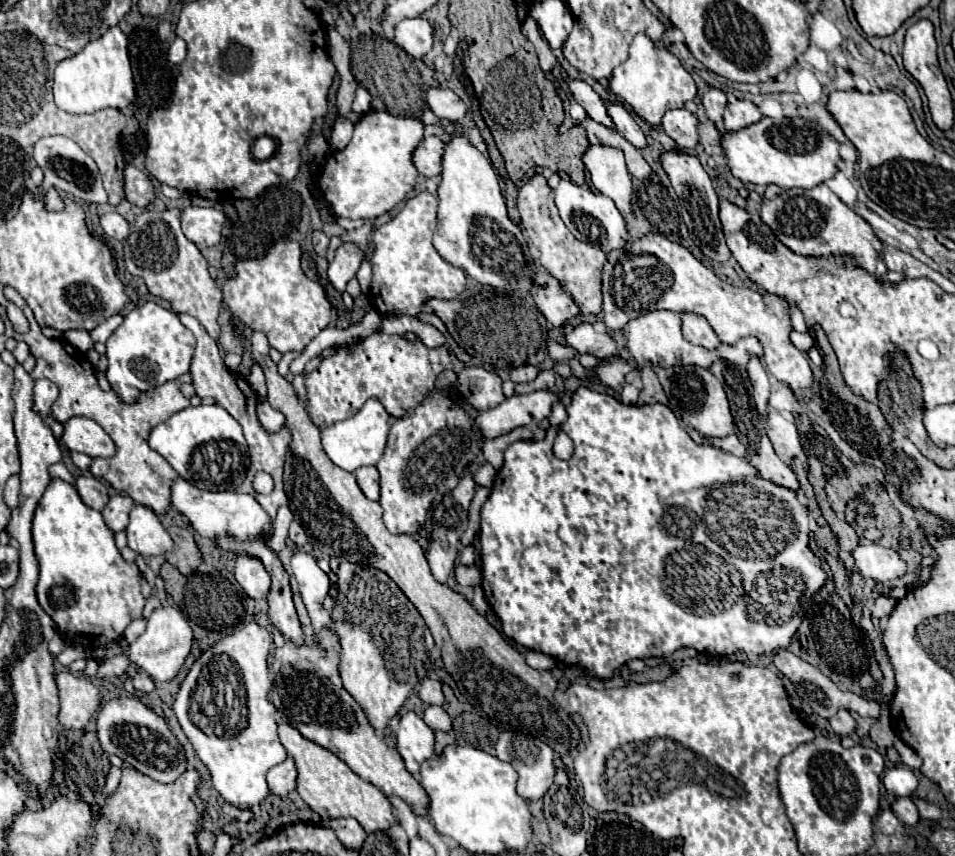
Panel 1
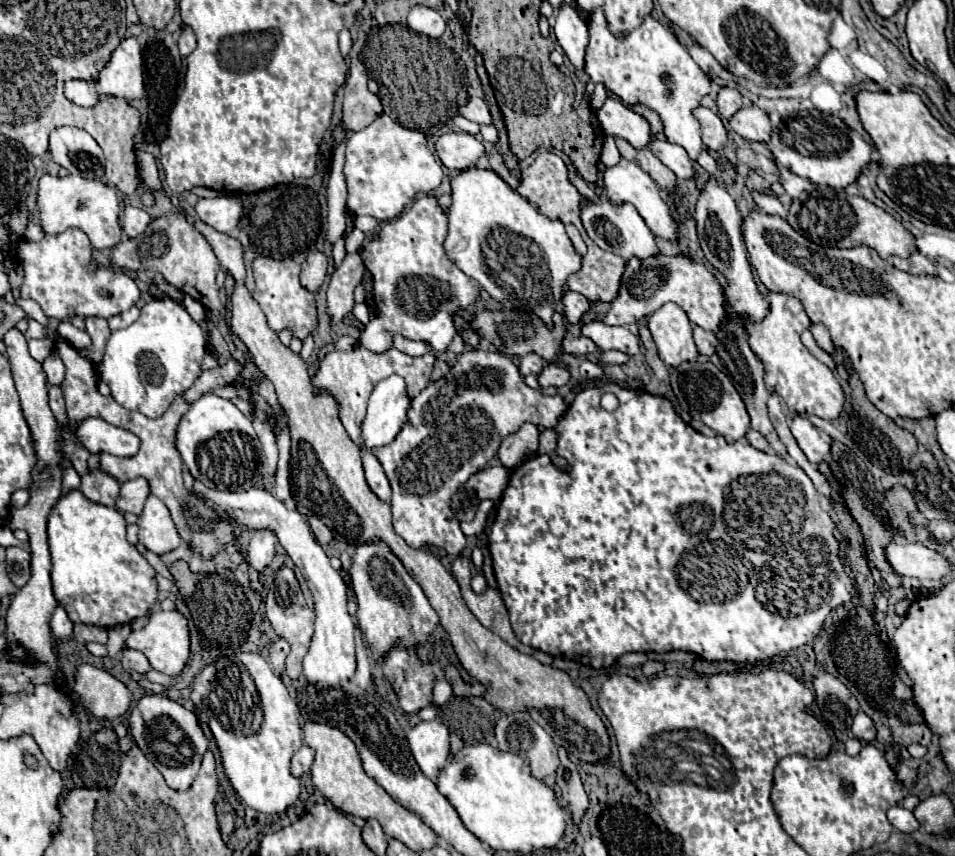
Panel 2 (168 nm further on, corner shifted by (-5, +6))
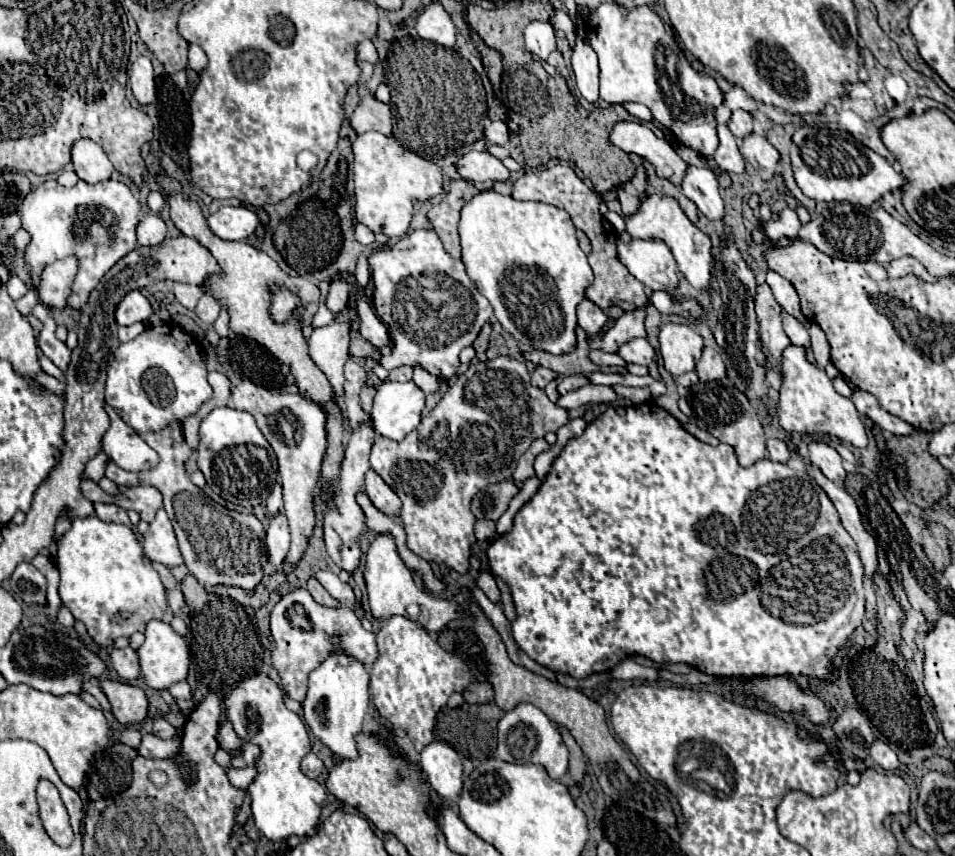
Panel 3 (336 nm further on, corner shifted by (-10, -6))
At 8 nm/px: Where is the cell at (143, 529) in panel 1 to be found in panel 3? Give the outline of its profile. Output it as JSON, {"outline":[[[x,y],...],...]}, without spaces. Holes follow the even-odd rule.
{"outline":[[[159,509],[153,523],[149,523],[149,531],[143,535],[143,553],[151,561],[157,561],[165,567],[175,567],[183,563],[171,521],[165,509]]]}

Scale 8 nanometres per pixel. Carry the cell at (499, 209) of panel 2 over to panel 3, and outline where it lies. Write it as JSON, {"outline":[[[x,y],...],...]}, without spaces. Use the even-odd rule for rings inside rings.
{"outline":[[[493,189],[477,193],[463,209],[459,219],[461,261],[469,279],[477,285],[479,293],[489,299],[495,317],[521,345],[521,349],[543,349],[553,355],[571,353],[575,349],[575,309],[585,297],[585,289],[593,283],[593,271],[587,255],[579,249],[575,225],[559,207],[535,201],[517,201]]]}

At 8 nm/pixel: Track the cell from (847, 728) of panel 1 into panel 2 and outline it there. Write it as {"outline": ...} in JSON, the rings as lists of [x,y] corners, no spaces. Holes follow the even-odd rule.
{"outline":[[[862,711],[854,717],[854,723],[852,723],[850,729],[852,729],[852,735],[854,735],[856,739],[864,741],[864,743],[876,741],[876,727],[874,727],[872,719],[870,719],[866,713],[862,713]]]}

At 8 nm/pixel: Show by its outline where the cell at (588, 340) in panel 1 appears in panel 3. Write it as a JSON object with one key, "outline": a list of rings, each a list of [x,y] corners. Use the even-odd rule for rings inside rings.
{"outline":[[[631,339],[629,343],[623,343],[617,349],[617,355],[623,357],[627,363],[637,363],[637,365],[649,365],[655,357],[653,347],[647,343],[647,339]]]}

